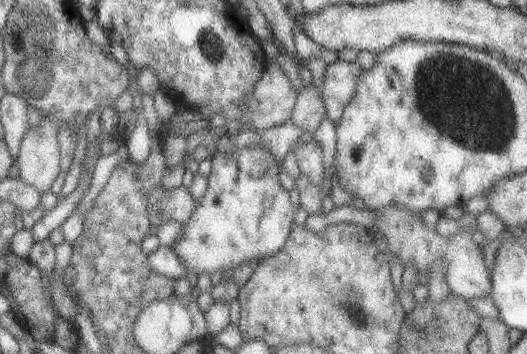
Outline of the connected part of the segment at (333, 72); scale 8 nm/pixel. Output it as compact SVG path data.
M337 60L326 65L326 73L322 85L319 86L325 118L334 123L339 121L343 108L352 98L360 74L362 68L357 63Z

